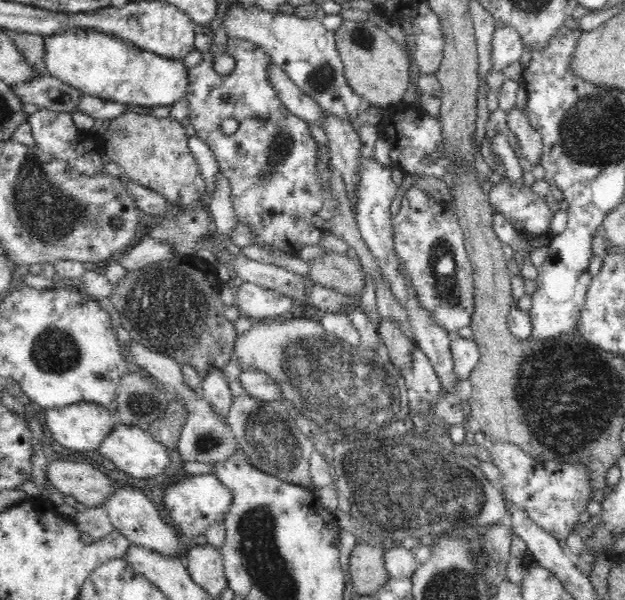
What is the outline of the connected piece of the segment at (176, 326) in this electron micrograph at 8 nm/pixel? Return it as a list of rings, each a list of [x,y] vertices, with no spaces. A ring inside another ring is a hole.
[[[174,253],[172,256],[170,256],[169,259],[161,260],[160,262],[152,263],[148,266],[128,272],[128,274],[124,276],[124,278],[114,284],[114,291],[109,296],[109,300],[120,316],[121,326],[129,332],[129,335],[134,342],[142,344],[142,346],[145,346],[146,348],[148,348],[148,350],[151,350],[156,354],[171,356],[174,360],[176,360],[176,362],[179,362],[181,365],[189,364],[190,366],[193,366],[194,370],[197,370],[200,376],[202,376],[203,381],[206,376],[208,376],[208,370],[210,370],[210,368],[223,369],[224,366],[226,366],[226,364],[230,362],[234,354],[233,346],[237,334],[235,333],[233,323],[230,322],[230,320],[226,319],[226,315],[224,315],[226,306],[220,299],[222,285],[223,284],[218,277],[213,263],[209,263],[208,261],[201,259],[198,255],[181,255],[180,253]]]

